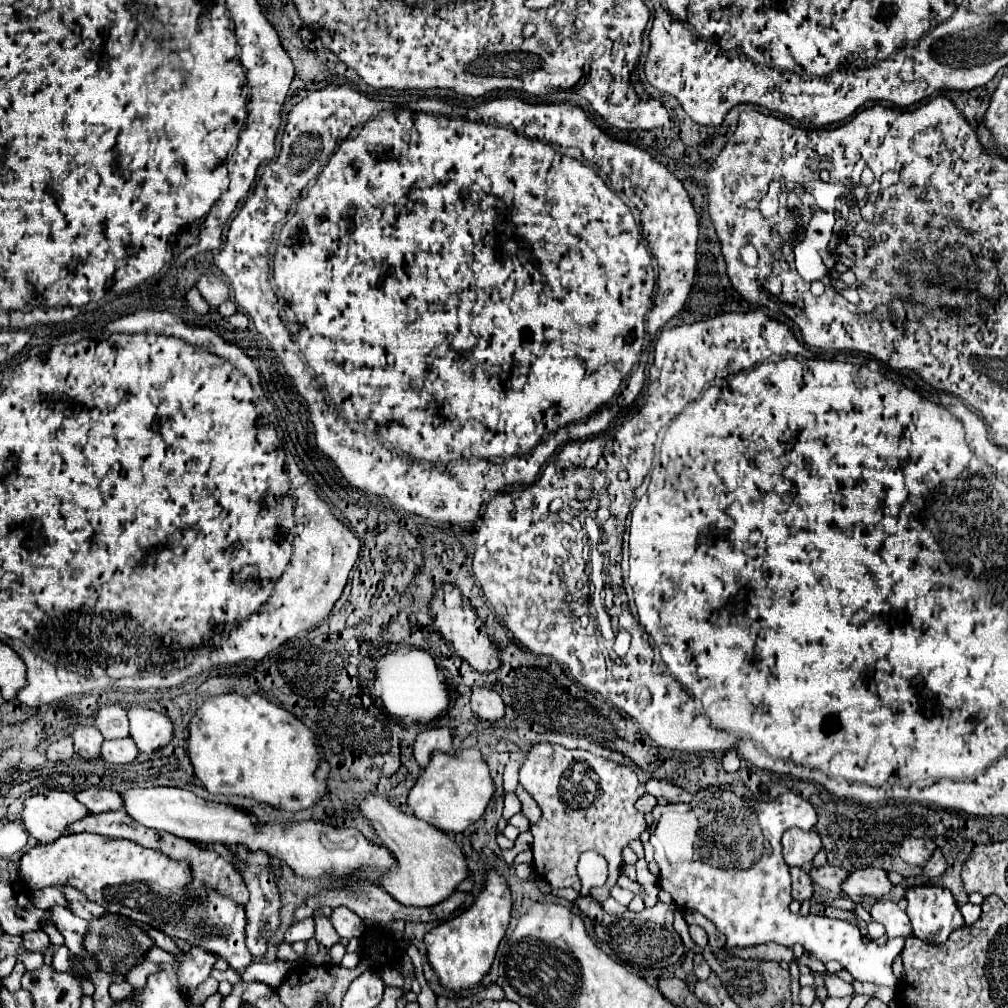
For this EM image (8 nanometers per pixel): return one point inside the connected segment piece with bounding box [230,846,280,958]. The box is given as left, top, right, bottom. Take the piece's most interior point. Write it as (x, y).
(263, 909)

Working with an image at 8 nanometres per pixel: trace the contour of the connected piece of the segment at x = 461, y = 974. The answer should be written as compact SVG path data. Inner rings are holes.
M488 872L486 886L480 892L480 896L474 900L474 904L456 918L436 926L424 936L428 962L432 964L434 972L440 978L440 984L446 990L454 994L472 990L490 972L498 944L506 936L510 924L510 908L512 908L512 900L506 880L496 872Z

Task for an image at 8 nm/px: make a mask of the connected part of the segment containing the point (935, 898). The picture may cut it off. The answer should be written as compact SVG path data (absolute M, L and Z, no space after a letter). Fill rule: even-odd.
M916 886L906 892L908 908L906 914L910 916L914 936L920 938L922 942L928 944L944 944L950 938L950 932L958 930L964 926L962 914L958 910L958 904L954 902L952 894L948 888L936 888L936 886Z

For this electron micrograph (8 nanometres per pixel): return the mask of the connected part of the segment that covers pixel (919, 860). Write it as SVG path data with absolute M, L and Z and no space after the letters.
M906 838L900 844L900 858L906 864L922 868L934 854L934 848L936 848L936 844L930 838Z

